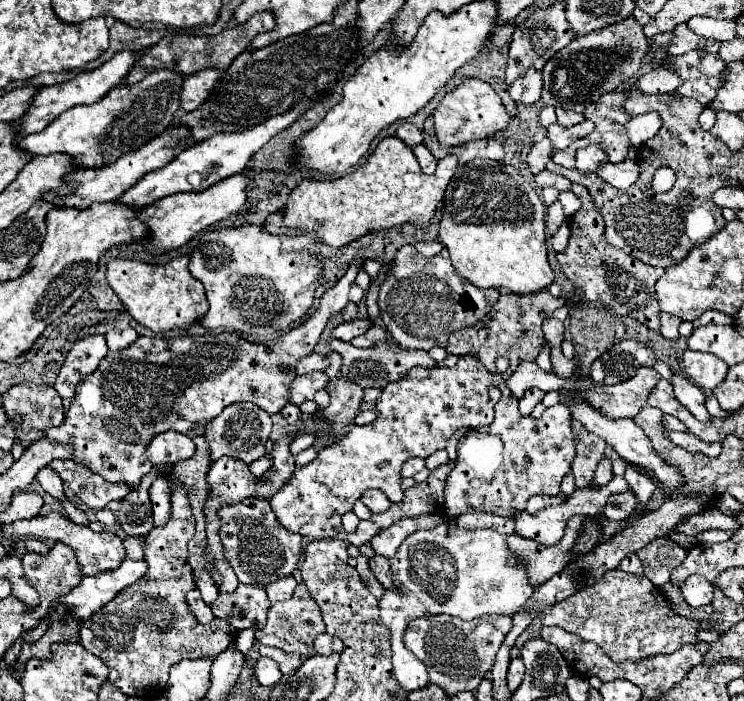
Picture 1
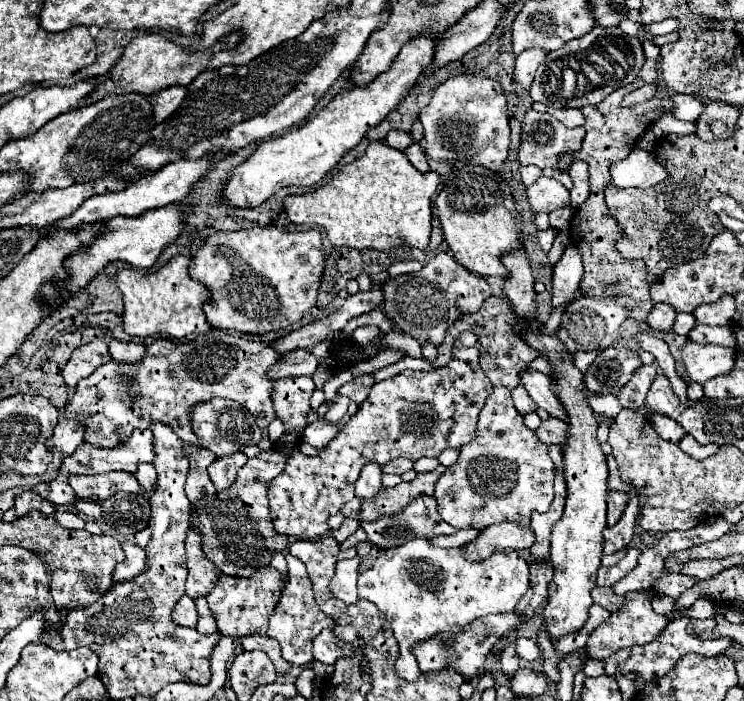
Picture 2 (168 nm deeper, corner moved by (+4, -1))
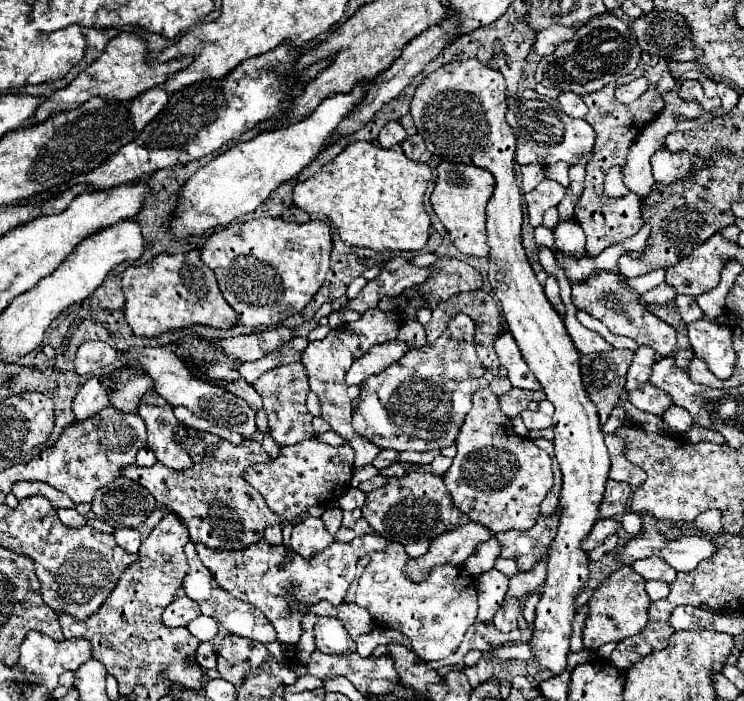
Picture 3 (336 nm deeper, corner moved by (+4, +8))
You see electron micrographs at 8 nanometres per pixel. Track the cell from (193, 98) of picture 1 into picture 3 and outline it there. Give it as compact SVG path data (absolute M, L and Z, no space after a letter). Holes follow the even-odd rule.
M161 86L149 88L147 92L139 94L135 102L131 102L131 116L135 130L139 132L141 128L145 128L145 124L149 124L165 108L167 100L169 100L169 92L165 92L165 88Z

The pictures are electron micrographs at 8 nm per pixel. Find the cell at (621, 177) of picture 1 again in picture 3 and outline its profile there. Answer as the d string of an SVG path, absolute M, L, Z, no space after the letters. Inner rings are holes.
M663 148L651 156L653 178L655 182L661 184L671 184L675 180L681 180L691 172L693 166L703 166L703 162L687 152L669 152L667 148Z

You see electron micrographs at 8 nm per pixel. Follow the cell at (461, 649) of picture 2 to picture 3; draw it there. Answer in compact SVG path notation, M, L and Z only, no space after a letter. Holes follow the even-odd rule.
M543 560L543 564L537 564L531 572L521 572L519 576L515 576L515 580L509 582L509 590L507 590L505 600L509 600L509 598L525 600L529 594L537 592L537 588L543 586L543 582L545 582L545 576L547 576L545 568L547 566Z

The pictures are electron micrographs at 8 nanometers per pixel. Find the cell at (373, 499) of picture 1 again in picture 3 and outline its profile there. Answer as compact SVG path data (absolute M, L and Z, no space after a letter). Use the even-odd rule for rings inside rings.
M369 308L361 316L361 320L351 322L345 328L331 330L323 340L309 342L309 346L305 348L305 352L301 356L301 362L303 362L303 366L307 370L307 376L309 376L309 386L319 396L323 420L329 422L331 430L337 432L339 436L343 436L355 448L355 468L363 468L363 466L371 464L381 450L375 444L371 444L369 440L363 440L363 438L355 436L355 432L351 428L353 404L351 404L351 400L347 396L345 374L351 368L351 364L357 358L361 358L369 348L373 348L377 344L385 344L385 342L397 338L397 330L401 326L399 322L401 322L399 314L395 314L395 312L381 312L379 308Z

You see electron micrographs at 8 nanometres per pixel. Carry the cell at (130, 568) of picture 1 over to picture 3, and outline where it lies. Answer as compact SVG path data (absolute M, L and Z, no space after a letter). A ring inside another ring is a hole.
M121 528L121 530L115 530L113 532L117 544L125 550L131 550L131 552L139 552L139 546L141 546L141 534L135 530L135 528Z

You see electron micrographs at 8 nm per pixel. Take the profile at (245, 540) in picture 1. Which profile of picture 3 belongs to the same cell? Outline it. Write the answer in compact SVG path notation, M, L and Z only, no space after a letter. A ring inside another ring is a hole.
M185 424L179 426L179 436L183 436L183 444L187 444L187 452L191 452L191 458L195 460L193 468L187 472L171 472L171 468L157 462L151 468L121 468L121 476L145 486L157 502L169 506L185 522L193 542L201 542L211 550L245 550L263 538L267 526L281 524L279 516L267 508L263 496L243 478L247 466L271 462L271 456L263 450L261 442L247 440L241 446L233 446L231 442L221 440L219 446L207 446L197 438L195 430ZM207 448L211 448L215 456L205 458L203 452L207 452Z

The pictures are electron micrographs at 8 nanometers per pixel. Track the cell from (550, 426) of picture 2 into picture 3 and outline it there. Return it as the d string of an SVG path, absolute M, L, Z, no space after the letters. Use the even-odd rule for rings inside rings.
M523 410L523 422L529 430L537 430L537 428L549 428L549 416L545 416L543 412L529 412Z

